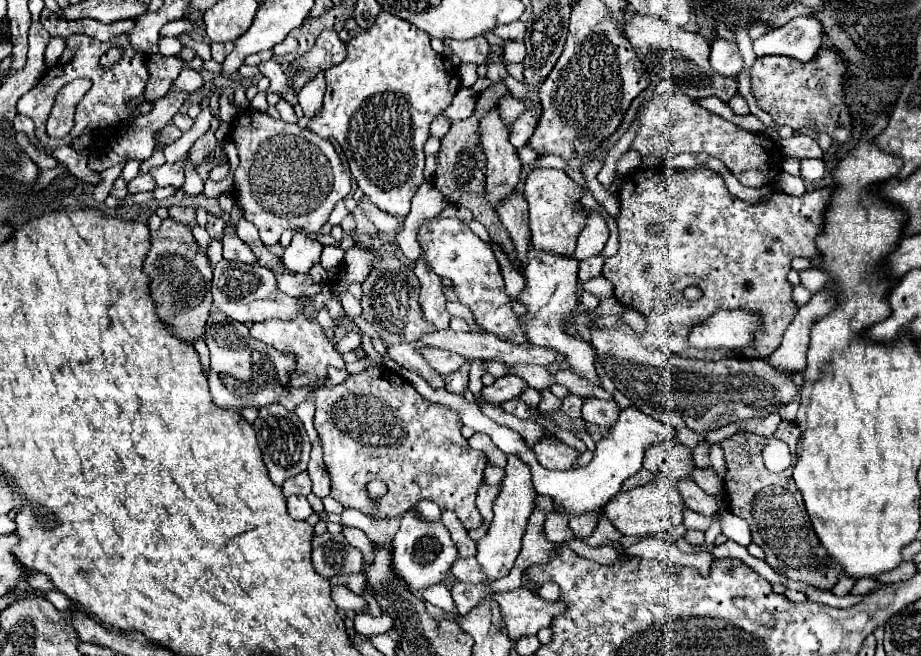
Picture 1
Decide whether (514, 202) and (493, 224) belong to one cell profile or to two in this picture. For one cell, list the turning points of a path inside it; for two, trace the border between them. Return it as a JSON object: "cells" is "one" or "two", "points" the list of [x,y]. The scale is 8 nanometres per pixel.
{"cells":"two","points":[[495,207],[500,222],[510,233],[512,242],[516,247],[518,260],[520,260],[520,270]]}

